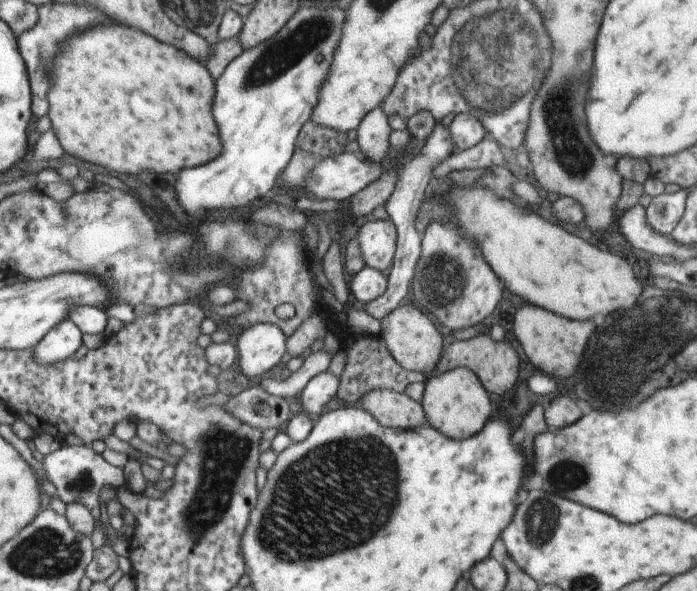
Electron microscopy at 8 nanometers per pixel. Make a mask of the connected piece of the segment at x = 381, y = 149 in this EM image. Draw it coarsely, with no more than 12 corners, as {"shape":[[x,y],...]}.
{"shape":[[382,107],[373,108],[357,128],[365,159],[385,161],[391,130]]}

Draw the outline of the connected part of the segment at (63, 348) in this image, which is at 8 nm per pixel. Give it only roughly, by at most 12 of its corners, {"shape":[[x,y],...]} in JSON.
{"shape":[[69,318],[35,348],[37,363],[62,363],[82,346],[82,329]]}

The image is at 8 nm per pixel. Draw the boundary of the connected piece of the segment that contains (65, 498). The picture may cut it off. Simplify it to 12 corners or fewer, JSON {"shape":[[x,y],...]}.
{"shape":[[92,445],[60,447],[41,461],[67,505],[99,514],[104,484],[126,484],[122,468]]}

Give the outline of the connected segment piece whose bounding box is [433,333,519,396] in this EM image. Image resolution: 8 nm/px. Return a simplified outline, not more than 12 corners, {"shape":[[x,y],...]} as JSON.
{"shape":[[489,333],[456,340],[433,374],[476,373],[489,394],[518,382],[518,354]]}

